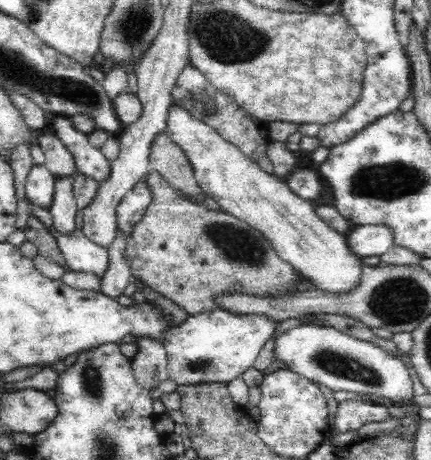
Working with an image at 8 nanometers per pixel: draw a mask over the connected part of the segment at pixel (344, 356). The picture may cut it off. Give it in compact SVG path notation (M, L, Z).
M322 325L296 326L275 339L271 362L284 364L284 368L279 369L288 369L316 385L327 386L333 392L344 390L344 392L356 392L356 394L360 394L360 392L368 393L389 398L394 405L402 406L402 408L412 406L414 392L412 391L412 380L410 379L410 373L408 373L408 367L402 359L398 359L397 356L388 353L388 351L374 343L362 342L352 338L352 336L343 334L333 326L323 327Z

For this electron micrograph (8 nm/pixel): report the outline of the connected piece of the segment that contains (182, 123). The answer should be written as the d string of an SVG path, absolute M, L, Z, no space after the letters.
M174 102L171 103L168 110L170 112L165 134L182 149L185 157L189 158L198 187L201 188L201 193L209 199L210 204L259 230L268 239L274 250L277 250L279 257L284 262L292 265L296 273L300 274L302 278L314 282L323 292L340 296L348 293L358 284L363 266L361 258L350 250L345 235L330 228L330 225L317 215L310 201L303 200L294 194L285 180L279 179L274 174L265 173L258 163L250 160L237 146L220 137L216 130L208 127L204 122L194 119L188 110L174 105Z

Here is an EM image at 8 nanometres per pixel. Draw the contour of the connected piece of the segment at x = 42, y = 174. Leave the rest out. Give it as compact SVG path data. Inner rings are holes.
M35 164L30 168L26 179L27 201L42 209L48 209L53 202L54 175L46 165Z

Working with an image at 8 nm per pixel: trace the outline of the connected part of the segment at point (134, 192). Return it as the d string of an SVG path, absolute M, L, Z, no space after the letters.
M144 179L138 181L135 186L127 193L117 207L117 228L126 235L137 225L146 207L152 201L152 194Z

